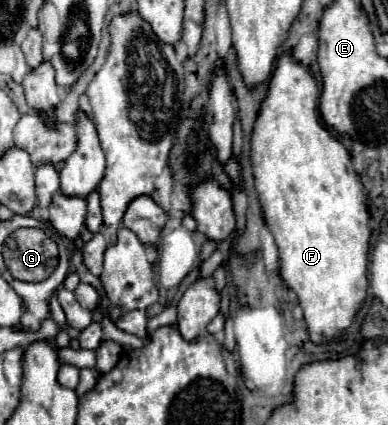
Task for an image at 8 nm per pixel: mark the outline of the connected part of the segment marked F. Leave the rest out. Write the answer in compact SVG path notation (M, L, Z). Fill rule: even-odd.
M290 51L282 53L270 77L268 93L262 99L258 117L254 121L250 159L254 187L258 191L262 213L278 245L280 277L298 295L298 303L304 311L310 339L314 343L326 343L336 339L350 327L356 311L366 299L370 213L366 207L364 187L358 179L358 173L352 167L350 153L336 137L332 137L332 133L320 121L318 97L320 89L312 71L300 61L296 61Z

